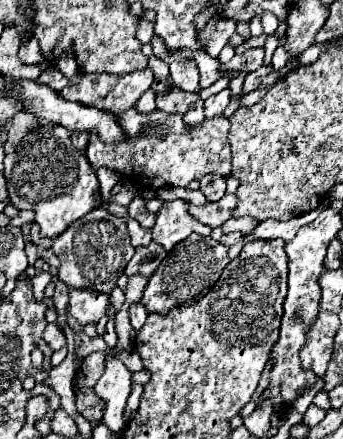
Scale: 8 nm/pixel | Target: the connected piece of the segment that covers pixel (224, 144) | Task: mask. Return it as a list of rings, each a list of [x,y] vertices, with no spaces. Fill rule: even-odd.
[[[128,108],[116,119],[124,130],[124,138],[104,144],[96,130],[90,132],[86,158],[94,168],[106,166],[124,174],[128,180],[136,182],[136,186],[154,190],[164,186],[188,186],[192,180],[200,180],[210,172],[224,178],[230,174],[230,122],[224,116],[204,120],[196,128],[188,128],[182,122],[182,114],[168,114],[158,108],[148,114],[142,114],[136,108]]]

